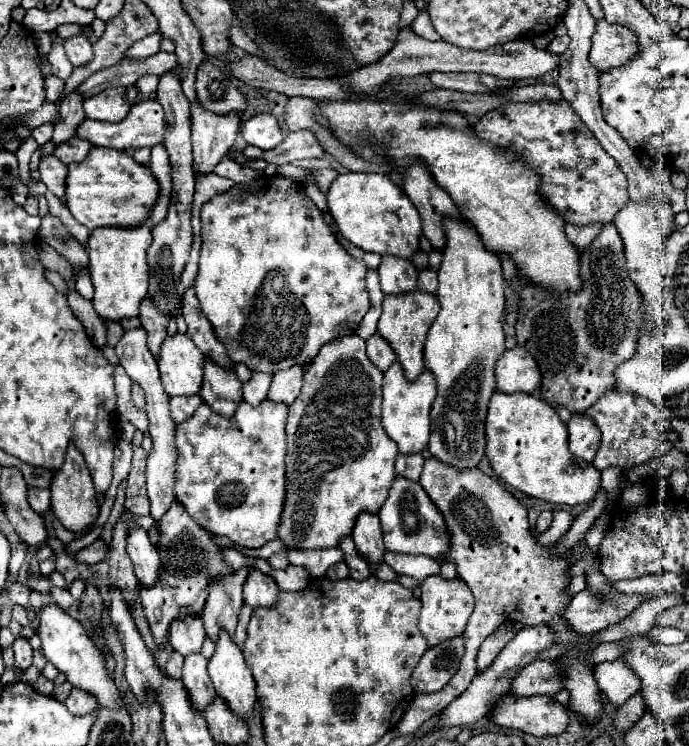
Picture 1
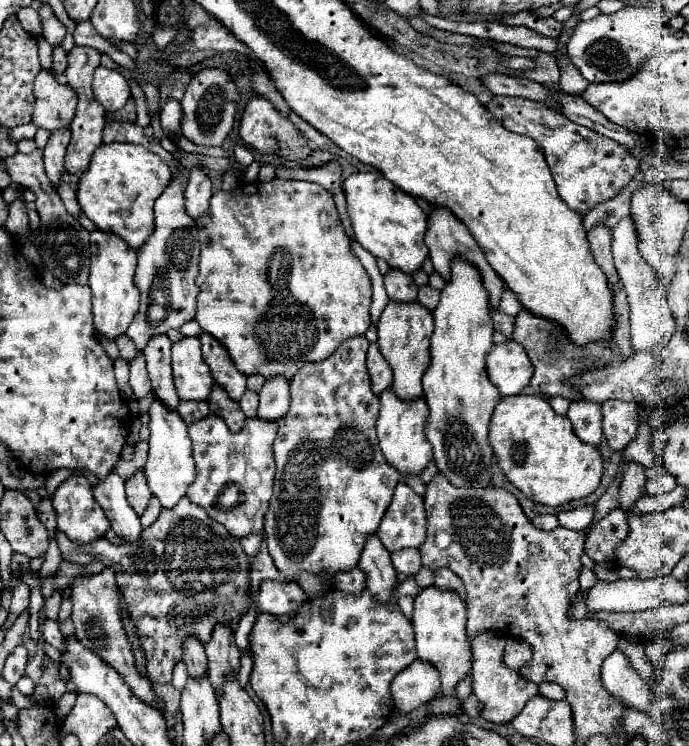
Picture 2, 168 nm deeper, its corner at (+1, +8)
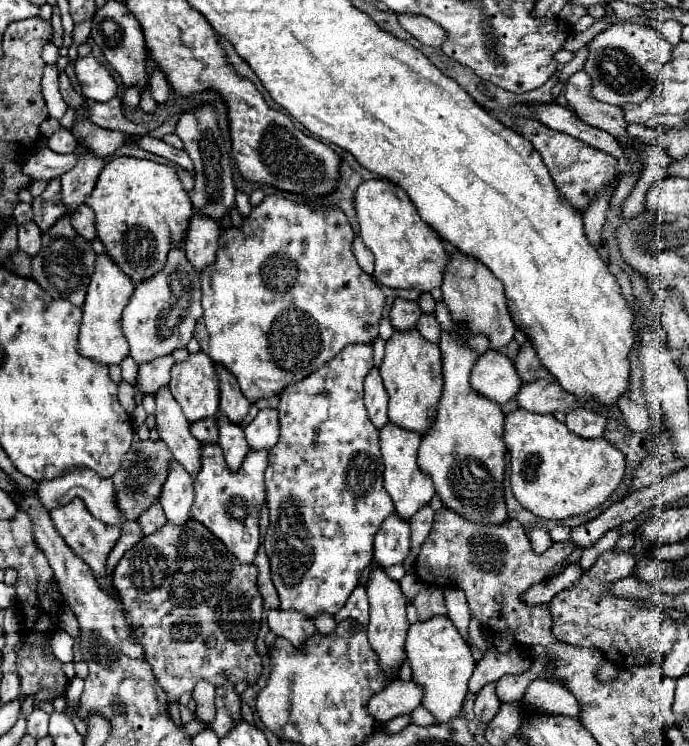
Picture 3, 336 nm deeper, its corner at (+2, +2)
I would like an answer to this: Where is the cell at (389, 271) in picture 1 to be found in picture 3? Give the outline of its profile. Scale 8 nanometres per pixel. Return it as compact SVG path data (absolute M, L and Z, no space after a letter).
M396 299L392 309L390 309L390 321L392 327L396 331L406 331L406 329L414 329L418 319L420 319L422 311L418 307L416 301L404 301L404 299Z

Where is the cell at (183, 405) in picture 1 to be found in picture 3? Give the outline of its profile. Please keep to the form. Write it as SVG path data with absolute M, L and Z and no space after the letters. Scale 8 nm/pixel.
M206 417L202 421L196 421L192 427L190 427L192 435L204 443L204 445L214 445L218 443L218 419L216 417Z

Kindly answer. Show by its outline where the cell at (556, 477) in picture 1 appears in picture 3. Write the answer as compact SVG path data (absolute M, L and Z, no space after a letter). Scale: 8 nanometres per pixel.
M516 409L506 415L504 441L510 453L510 483L518 503L542 519L562 521L572 515L588 513L602 505L620 485L626 469L624 455L604 437L582 439L554 419Z

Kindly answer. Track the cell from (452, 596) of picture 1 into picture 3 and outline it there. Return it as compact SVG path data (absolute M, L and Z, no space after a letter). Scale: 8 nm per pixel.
M434 617L434 621L410 625L406 655L412 667L412 681L424 689L422 705L438 719L438 723L448 723L462 711L462 703L468 691L468 679L476 665L470 647L464 643L448 617Z

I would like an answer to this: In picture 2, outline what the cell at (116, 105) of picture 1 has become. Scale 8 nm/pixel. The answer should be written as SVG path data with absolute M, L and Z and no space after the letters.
M97 67L93 77L93 95L105 107L107 113L113 113L125 107L127 99L131 97L131 91L123 75L105 67Z

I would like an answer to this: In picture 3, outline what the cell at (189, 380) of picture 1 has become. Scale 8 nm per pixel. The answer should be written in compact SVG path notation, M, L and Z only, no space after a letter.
M194 353L184 363L176 363L172 369L170 379L170 393L180 403L188 423L196 423L204 417L212 417L218 411L220 405L220 385L218 385L218 373L214 369L214 363L204 353Z

